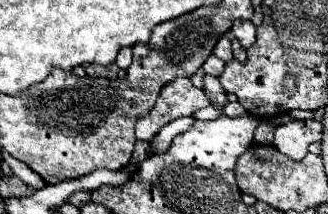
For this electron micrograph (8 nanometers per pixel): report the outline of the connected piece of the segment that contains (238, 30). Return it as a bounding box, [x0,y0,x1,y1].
[230,20,256,48]

